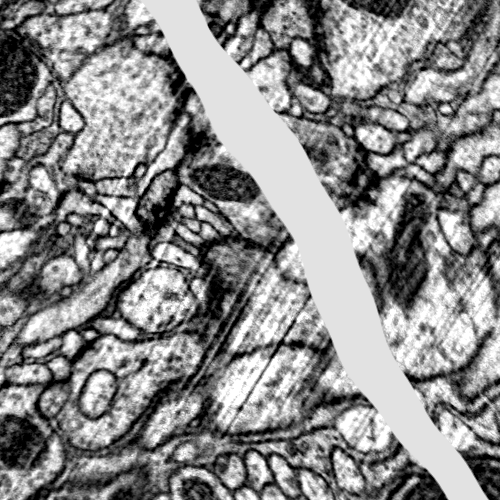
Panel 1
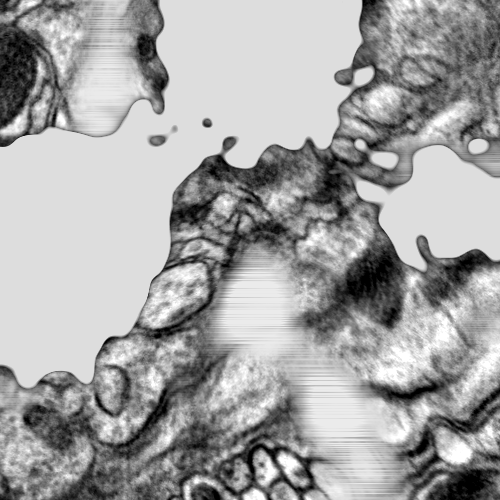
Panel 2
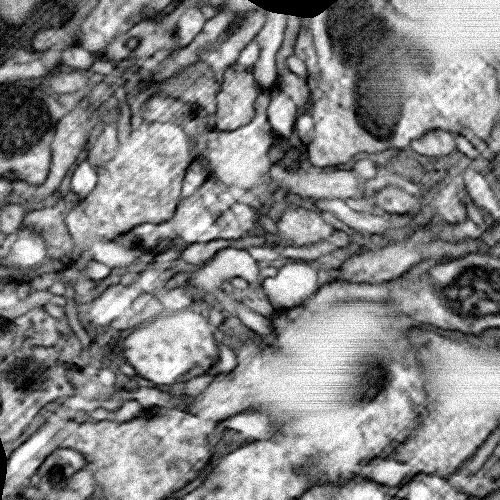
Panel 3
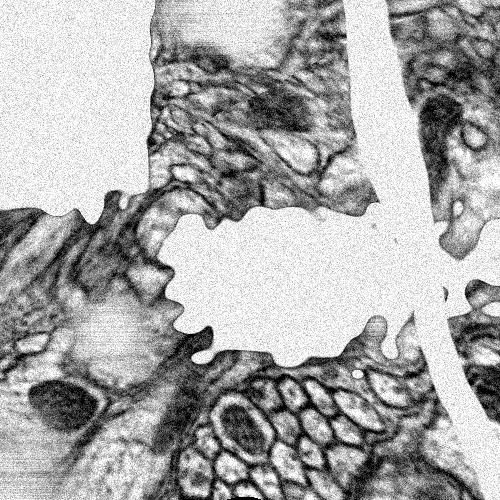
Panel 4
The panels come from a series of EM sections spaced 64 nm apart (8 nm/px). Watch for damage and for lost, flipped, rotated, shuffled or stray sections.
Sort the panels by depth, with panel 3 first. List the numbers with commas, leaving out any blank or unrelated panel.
3, 2, 1, 4

